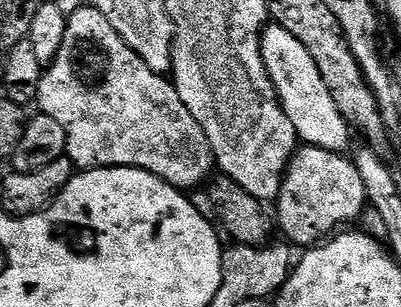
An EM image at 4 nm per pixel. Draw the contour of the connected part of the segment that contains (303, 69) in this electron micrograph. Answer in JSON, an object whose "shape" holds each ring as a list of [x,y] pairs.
{"shape":[[[271,23],[262,30],[262,57],[278,91],[278,100],[282,103],[284,114],[288,114],[292,126],[296,126],[299,141],[312,148],[345,153],[351,147],[352,130],[346,125],[340,110],[336,110],[336,102],[332,102],[332,94],[328,94],[324,78],[320,78],[320,70],[316,70],[316,62],[312,62],[303,44],[297,38],[292,38],[288,30]]]}

